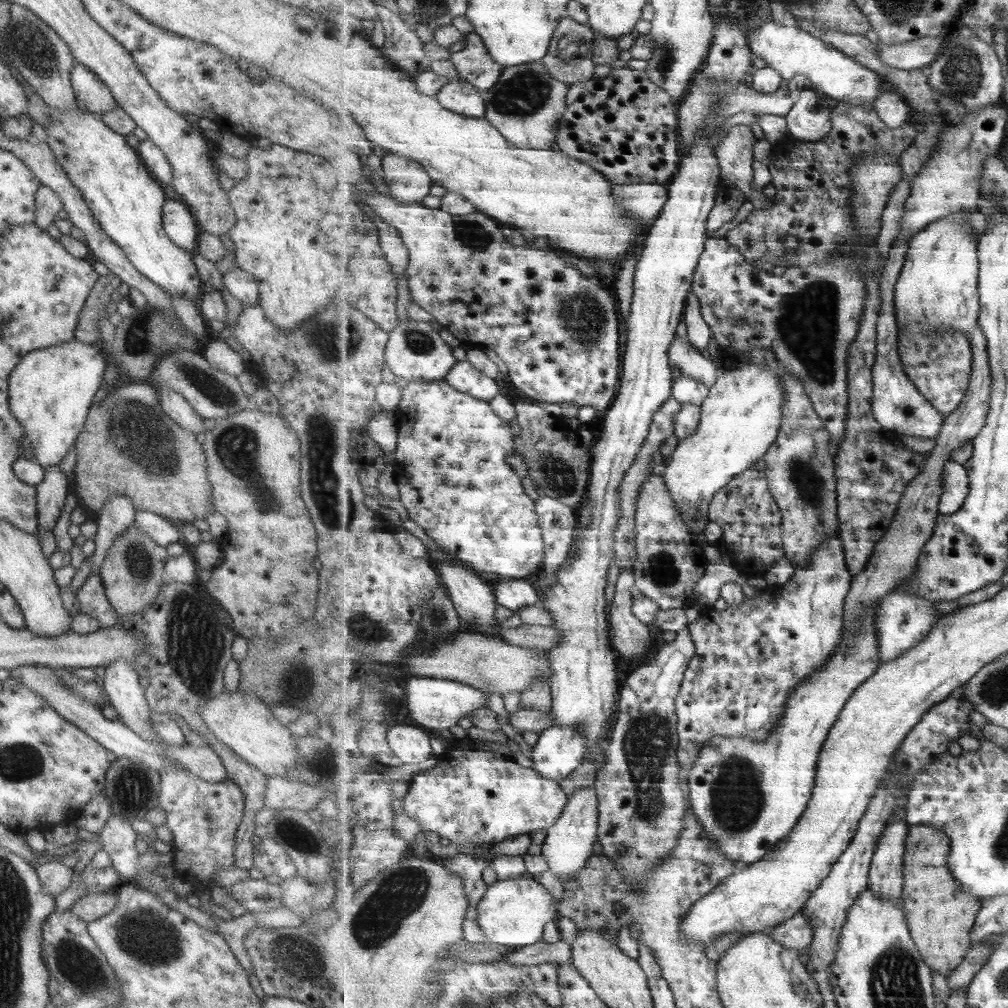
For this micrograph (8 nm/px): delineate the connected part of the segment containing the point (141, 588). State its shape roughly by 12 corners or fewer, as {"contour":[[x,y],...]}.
{"contour":[[135,524],[97,573],[118,617],[157,599],[168,557]]}

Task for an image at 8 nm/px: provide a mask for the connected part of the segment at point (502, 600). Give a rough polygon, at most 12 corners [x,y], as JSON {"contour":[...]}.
{"contour":[[527,579],[496,581],[497,603],[511,612],[541,604]]}

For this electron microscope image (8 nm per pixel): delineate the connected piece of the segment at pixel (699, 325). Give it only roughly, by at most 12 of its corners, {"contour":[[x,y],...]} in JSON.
{"contour":[[689,290],[683,319],[686,339],[705,349],[713,335],[701,314],[701,304]]}

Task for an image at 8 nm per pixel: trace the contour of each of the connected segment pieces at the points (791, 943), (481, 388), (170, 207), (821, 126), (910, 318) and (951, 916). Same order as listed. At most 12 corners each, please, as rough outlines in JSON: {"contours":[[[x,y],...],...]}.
{"contours":[[[802,910],[769,934],[781,946],[809,948],[815,932]],[[465,360],[446,381],[487,402],[501,390],[493,378]],[[180,200],[162,206],[167,238],[191,254],[196,222]],[[806,88],[785,118],[790,136],[823,141],[831,132],[824,97]],[[966,214],[912,237],[895,289],[900,333],[980,324]],[[910,826],[902,904],[923,959],[949,975],[982,901],[949,867],[950,838]]]}

